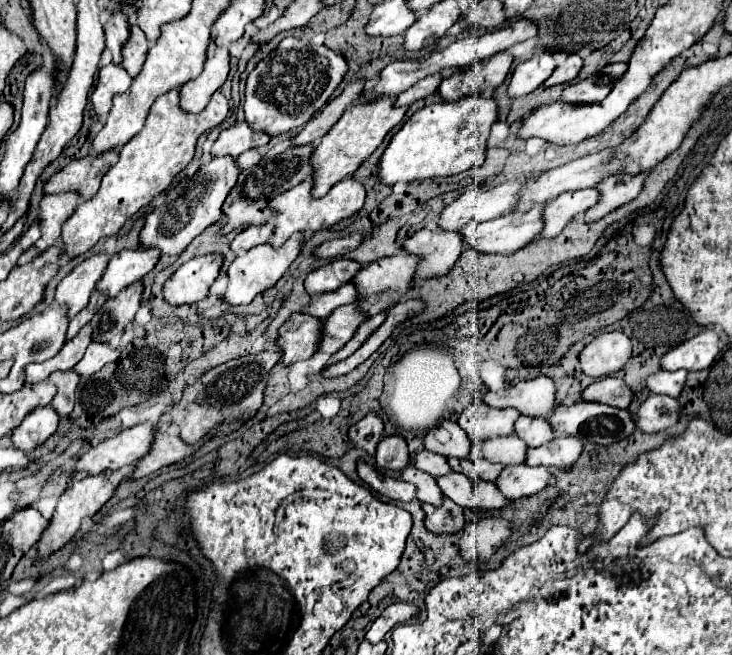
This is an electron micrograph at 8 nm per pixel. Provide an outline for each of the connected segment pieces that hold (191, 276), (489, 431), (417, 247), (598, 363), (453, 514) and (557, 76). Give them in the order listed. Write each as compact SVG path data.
M209 253L203 257L193 257L191 261L183 263L173 277L165 283L165 299L171 305L185 305L185 303L197 303L205 299L209 287L219 275L219 269L223 265L223 255Z
M475 399L457 419L457 425L471 441L513 433L513 421L519 417L515 409L483 409L483 401Z
M437 227L417 231L413 237L403 241L401 247L403 251L419 257L413 281L443 277L445 273L449 273L449 269L463 251L461 235L457 231L445 233Z
M621 331L597 335L577 355L581 371L589 377L605 377L619 371L631 357L631 341Z
M447 497L439 507L423 503L423 511L425 511L425 527L433 533L457 533L465 527L463 509L453 501L449 501Z
M569 55L569 57L567 57L567 59L565 59L565 61L563 61L555 71L553 71L553 75L545 81L545 87L573 81L573 79L579 75L581 67L583 67L581 57L579 57L579 55Z

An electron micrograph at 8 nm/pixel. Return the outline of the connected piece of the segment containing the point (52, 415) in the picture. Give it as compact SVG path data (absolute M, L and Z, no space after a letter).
M51 405L37 407L13 431L13 443L23 451L31 451L57 431L57 423L59 415L53 411Z

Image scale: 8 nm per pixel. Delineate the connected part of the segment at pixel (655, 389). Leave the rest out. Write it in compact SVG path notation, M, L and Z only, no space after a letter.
M657 371L645 379L645 385L651 393L679 397L679 393L683 391L683 385L685 385L685 377L687 377L687 371L673 371L673 373Z

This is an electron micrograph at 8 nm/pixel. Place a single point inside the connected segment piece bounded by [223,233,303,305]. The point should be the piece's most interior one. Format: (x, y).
(251, 273)

